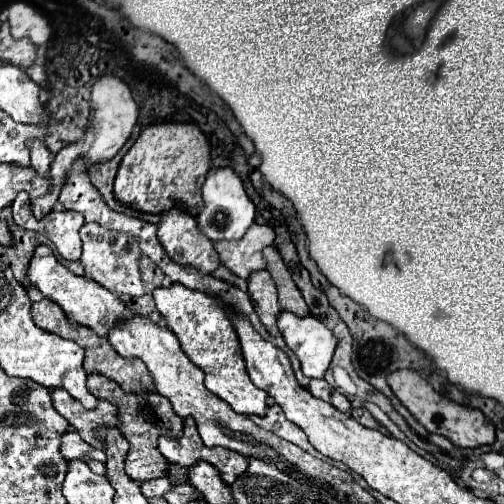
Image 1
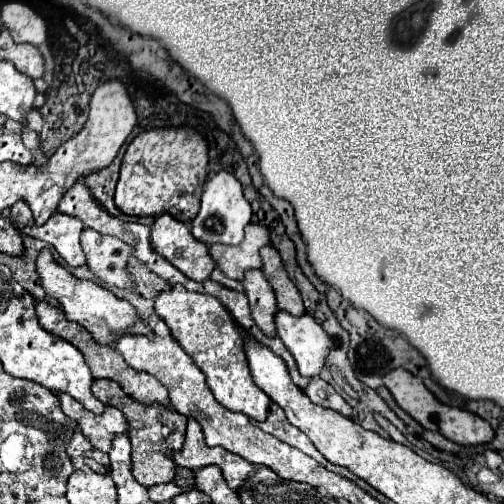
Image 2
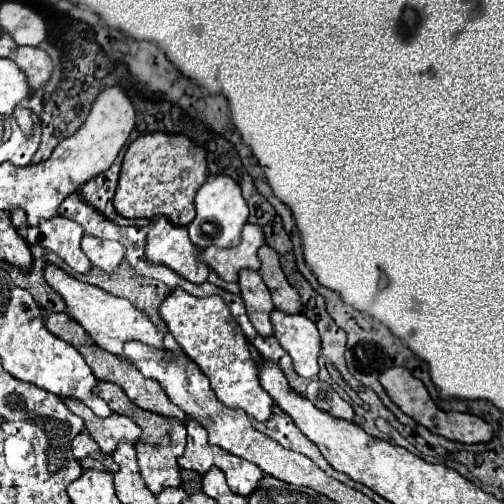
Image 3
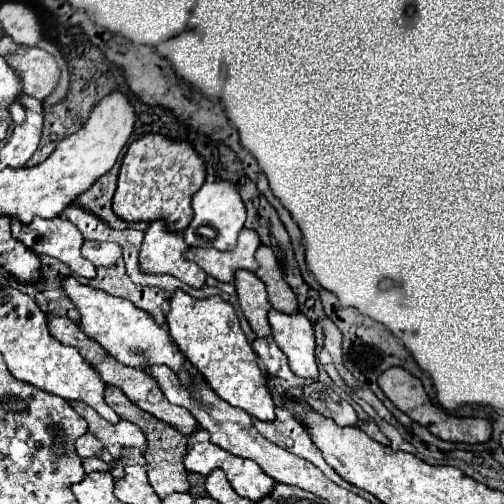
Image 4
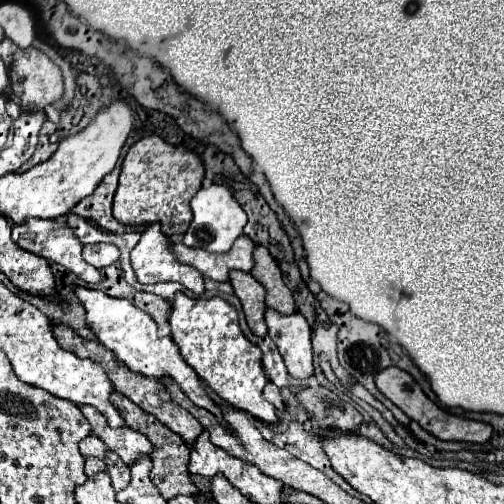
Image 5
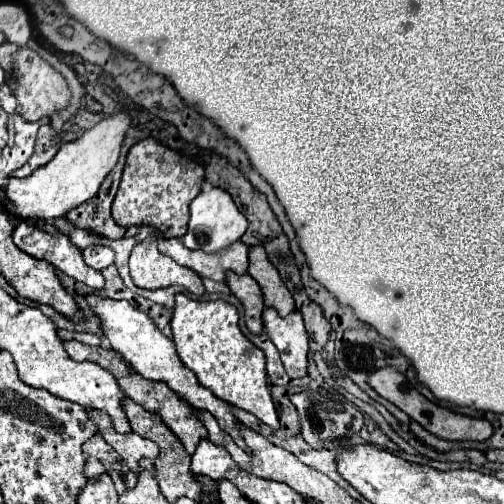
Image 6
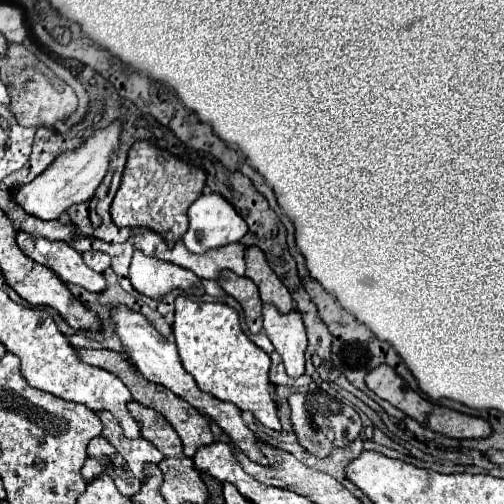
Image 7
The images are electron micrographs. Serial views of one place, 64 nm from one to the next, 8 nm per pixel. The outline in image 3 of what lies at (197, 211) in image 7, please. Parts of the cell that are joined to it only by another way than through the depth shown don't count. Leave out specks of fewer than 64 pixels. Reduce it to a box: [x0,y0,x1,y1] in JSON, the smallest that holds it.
[188,174,250,248]

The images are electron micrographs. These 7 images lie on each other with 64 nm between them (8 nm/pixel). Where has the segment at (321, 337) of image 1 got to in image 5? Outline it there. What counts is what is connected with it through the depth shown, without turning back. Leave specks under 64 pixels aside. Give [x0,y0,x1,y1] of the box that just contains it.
[266,310,314,378]

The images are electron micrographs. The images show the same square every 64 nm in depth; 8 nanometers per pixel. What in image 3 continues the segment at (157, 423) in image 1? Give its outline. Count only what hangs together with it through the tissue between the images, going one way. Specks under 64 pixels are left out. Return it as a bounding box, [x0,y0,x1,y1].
[94,382,186,494]

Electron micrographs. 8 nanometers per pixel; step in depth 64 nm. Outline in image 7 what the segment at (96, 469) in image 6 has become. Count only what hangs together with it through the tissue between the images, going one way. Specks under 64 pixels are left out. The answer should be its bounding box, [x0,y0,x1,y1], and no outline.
[82,458,104,482]

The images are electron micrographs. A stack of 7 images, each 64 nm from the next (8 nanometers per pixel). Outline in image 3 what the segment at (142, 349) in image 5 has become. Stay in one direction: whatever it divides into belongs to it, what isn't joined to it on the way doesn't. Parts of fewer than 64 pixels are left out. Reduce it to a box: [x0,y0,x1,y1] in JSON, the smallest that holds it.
[44,264,164,358]

